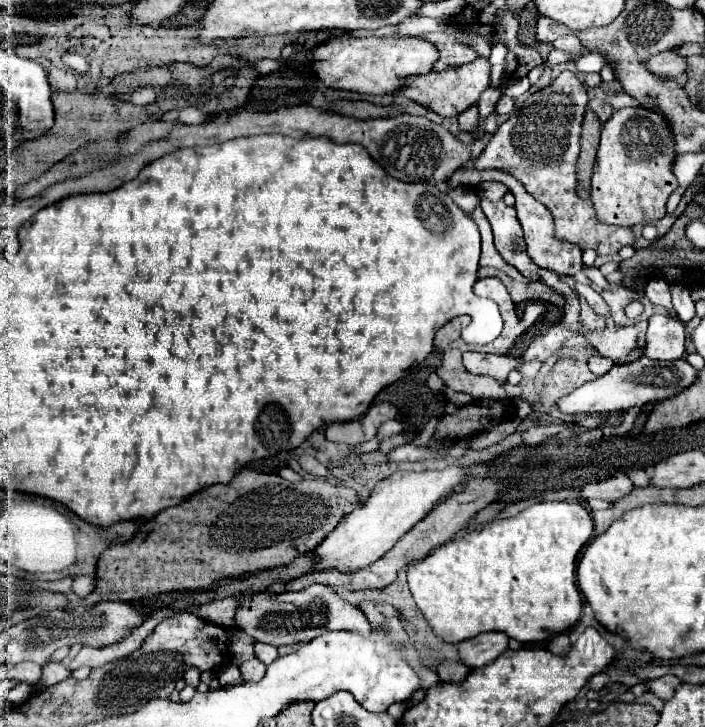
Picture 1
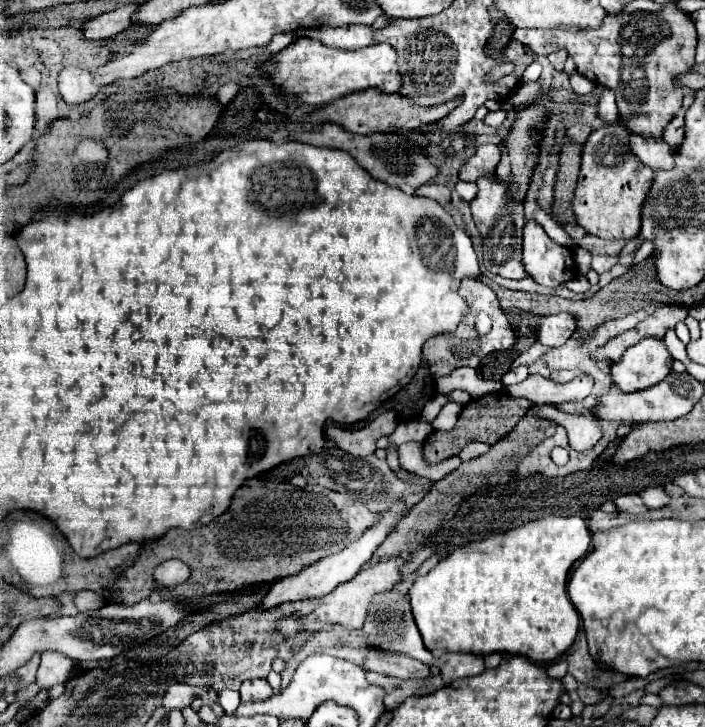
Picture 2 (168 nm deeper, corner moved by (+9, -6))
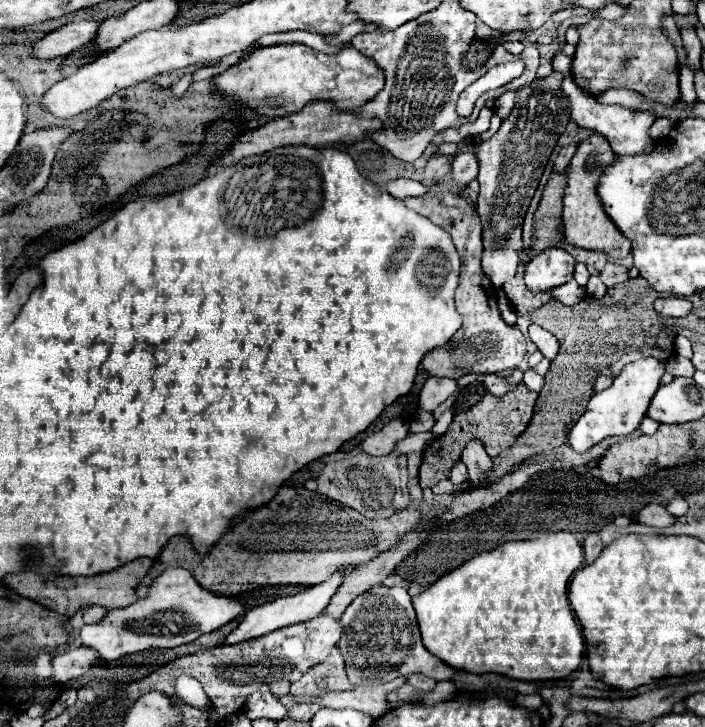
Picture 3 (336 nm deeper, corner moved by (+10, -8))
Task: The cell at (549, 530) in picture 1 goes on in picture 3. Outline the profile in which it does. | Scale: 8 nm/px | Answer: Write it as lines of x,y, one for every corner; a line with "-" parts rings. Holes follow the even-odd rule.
547,532
541,534
535,540
525,540
525,542
505,542
499,548
495,548
493,552
485,552
475,556
473,560
465,562
461,568
455,568
453,572
441,576
435,584
431,584
427,590
423,590
419,596
413,598
413,608
417,612
417,622
419,622
419,630
421,630
421,638
425,648
437,656
439,660
443,660
445,664
449,664
455,670
465,670
465,672
473,672
473,674
487,674
487,672
495,672
495,674
505,674
509,678
515,680
525,680
525,682
537,682
537,680
563,680
567,678
571,672
575,672
581,664
581,658
585,654
585,644
583,644
583,632
575,620
575,614
571,610
569,598
567,598
567,588
569,588
569,580
573,576
573,572
577,572
583,566
583,548
577,542
575,534
569,532

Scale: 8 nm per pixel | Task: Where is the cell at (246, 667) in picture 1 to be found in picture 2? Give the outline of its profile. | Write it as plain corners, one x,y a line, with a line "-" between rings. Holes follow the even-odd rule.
264,678
244,680
240,686
240,696
242,700
266,700
272,696
272,688

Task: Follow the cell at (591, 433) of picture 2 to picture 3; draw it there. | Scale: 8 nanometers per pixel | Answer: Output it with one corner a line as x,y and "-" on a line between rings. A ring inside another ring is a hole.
643,358
643,360
637,360
629,366
625,366
625,370
613,380
611,388
597,392
589,400
585,414
570,430
568,436
570,447
575,452
585,452
609,436
627,436
627,434
635,432
645,418
645,412
649,408
651,398
655,396
655,392
659,388
659,380
661,380
663,372
665,372
665,364
655,358

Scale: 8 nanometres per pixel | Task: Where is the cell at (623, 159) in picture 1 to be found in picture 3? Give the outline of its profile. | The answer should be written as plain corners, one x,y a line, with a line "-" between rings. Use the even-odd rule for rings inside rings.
591,134
587,140
583,140
577,146
577,152
569,164
567,172
567,188
565,188
565,198
563,198
563,234
565,242
583,250
599,250
607,256
613,258
625,258
631,252
629,240
615,228
615,224
609,220
609,216
603,212
603,206
597,198
595,184
597,184
597,174
603,172
613,160
615,152
611,150
609,142
603,136

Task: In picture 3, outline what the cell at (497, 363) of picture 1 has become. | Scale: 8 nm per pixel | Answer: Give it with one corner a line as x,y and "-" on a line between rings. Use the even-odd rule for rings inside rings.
427,378
419,394
419,406
433,412
441,402
445,402
457,390
457,382
451,378

